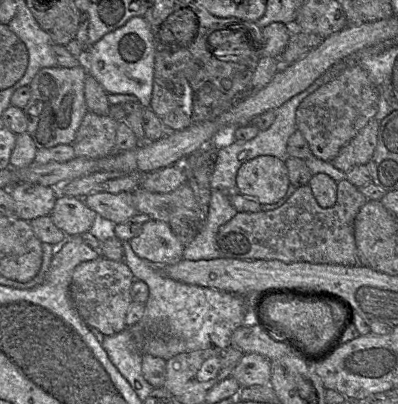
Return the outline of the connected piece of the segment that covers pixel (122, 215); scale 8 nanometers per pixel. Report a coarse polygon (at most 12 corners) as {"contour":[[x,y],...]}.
{"contour":[[131,192],[92,193],[83,200],[115,224],[138,213]]}

